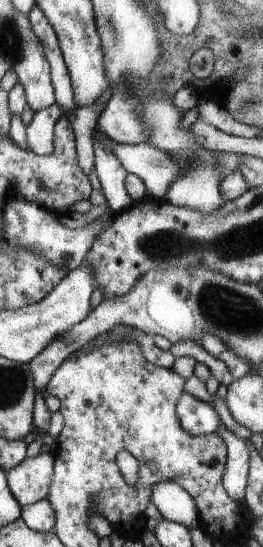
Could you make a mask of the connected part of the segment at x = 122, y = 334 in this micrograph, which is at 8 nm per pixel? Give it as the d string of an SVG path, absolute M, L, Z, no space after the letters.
M117 325L113 327L111 331L105 331L101 335L97 335L95 339L91 339L89 343L81 345L79 349L75 349L75 353L71 353L69 357L77 359L85 353L91 353L93 349L97 347L103 347L103 345L115 345L115 343L129 343L129 339L133 339L139 347L139 351L143 353L143 357L147 359L147 363L155 365L155 367L163 367L163 369L171 369L173 367L173 361L177 359L175 355L171 355L167 349L159 349L155 343L153 343L153 337L147 335L145 331L141 329L133 329L129 325Z

